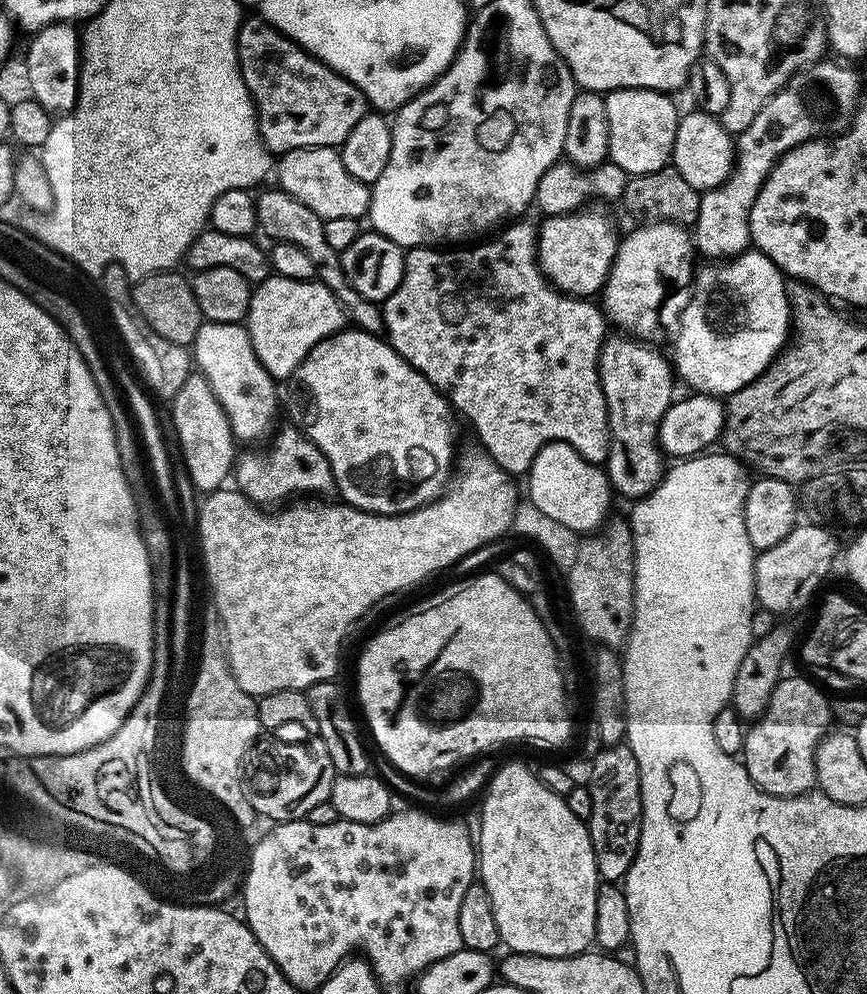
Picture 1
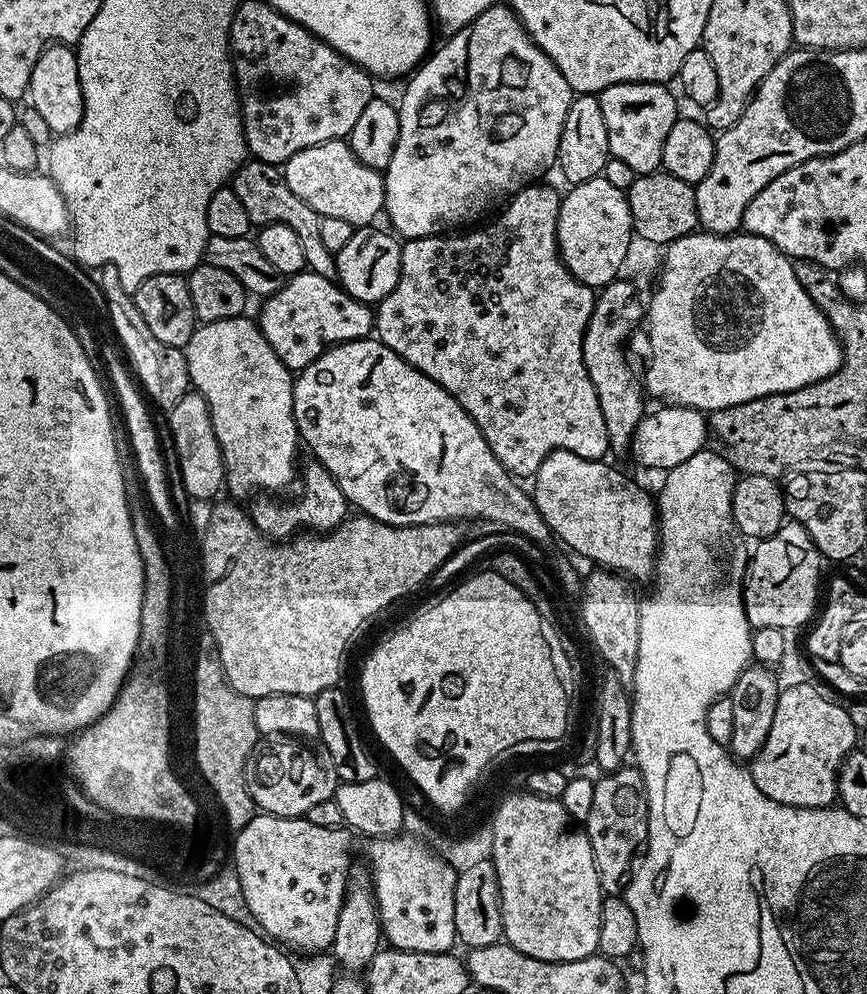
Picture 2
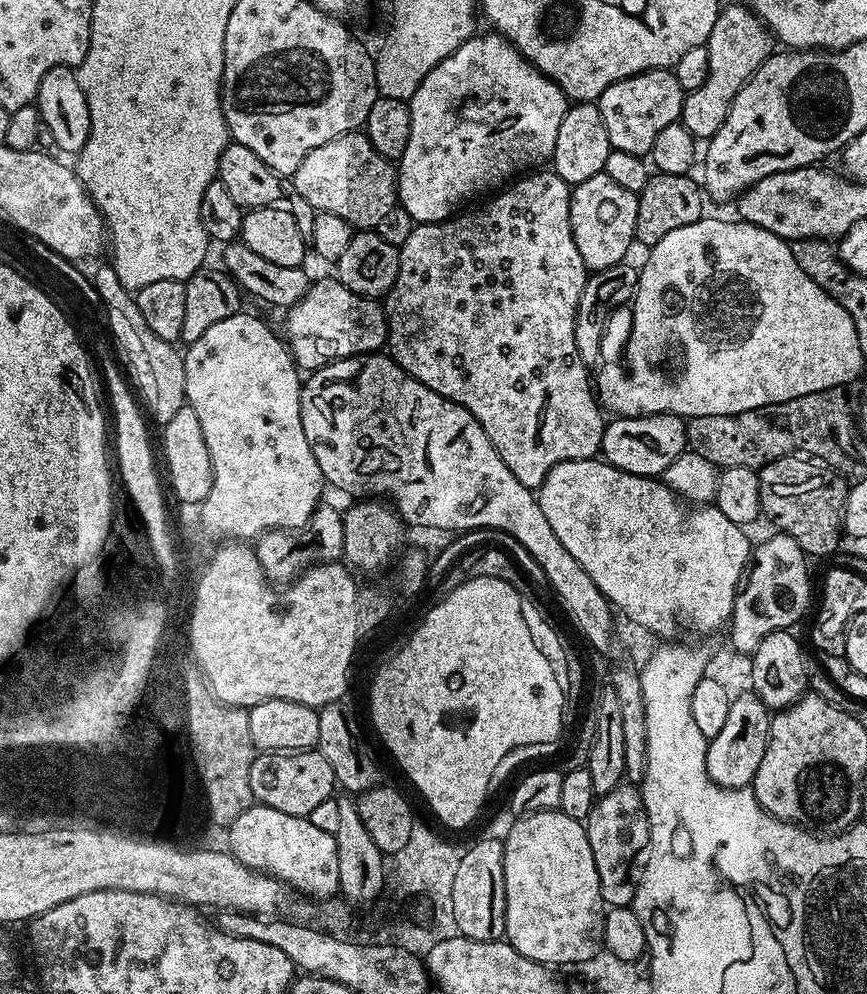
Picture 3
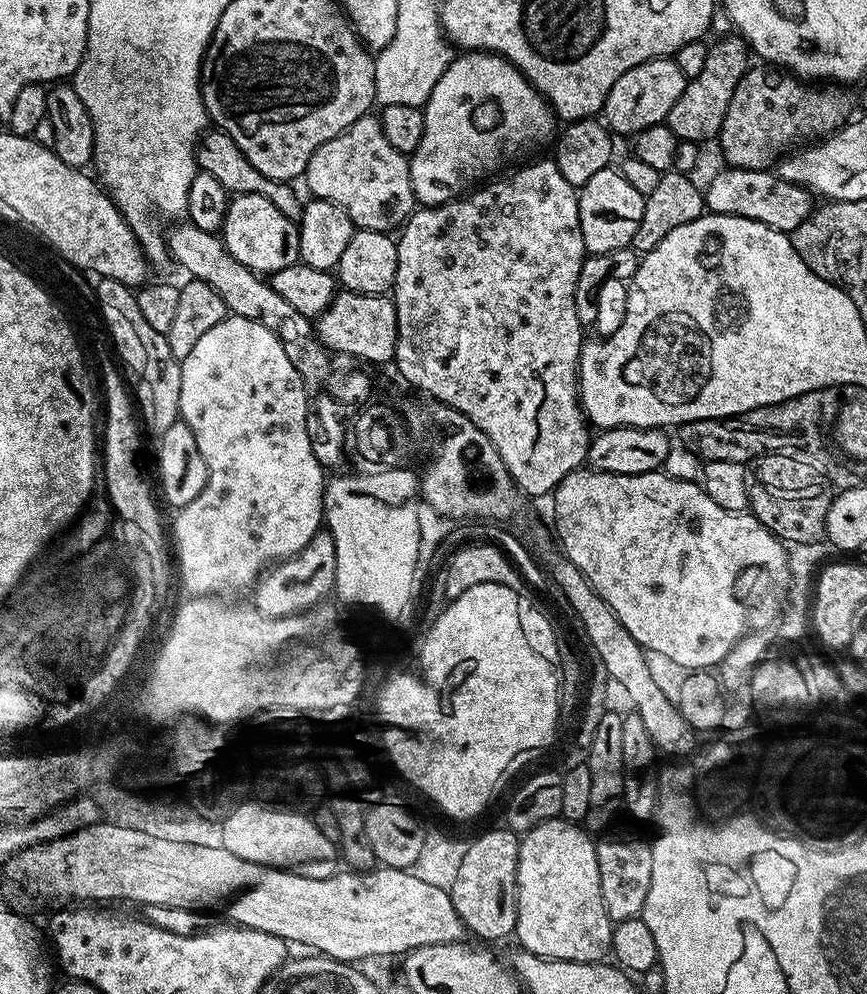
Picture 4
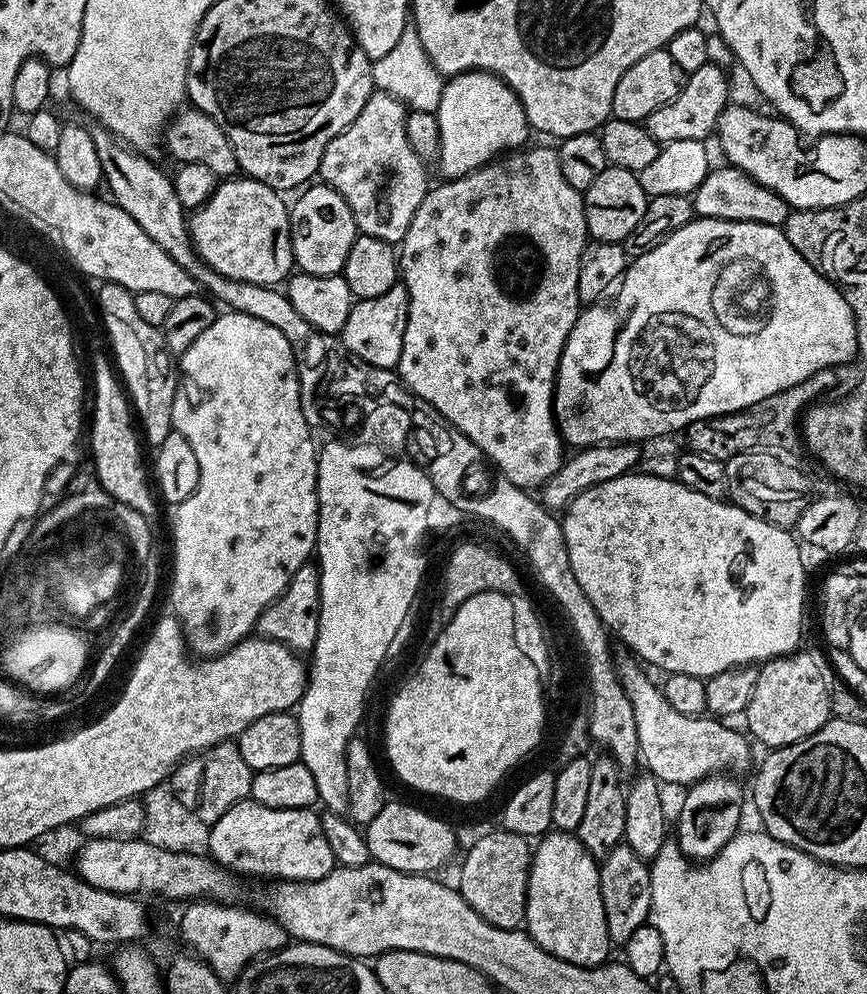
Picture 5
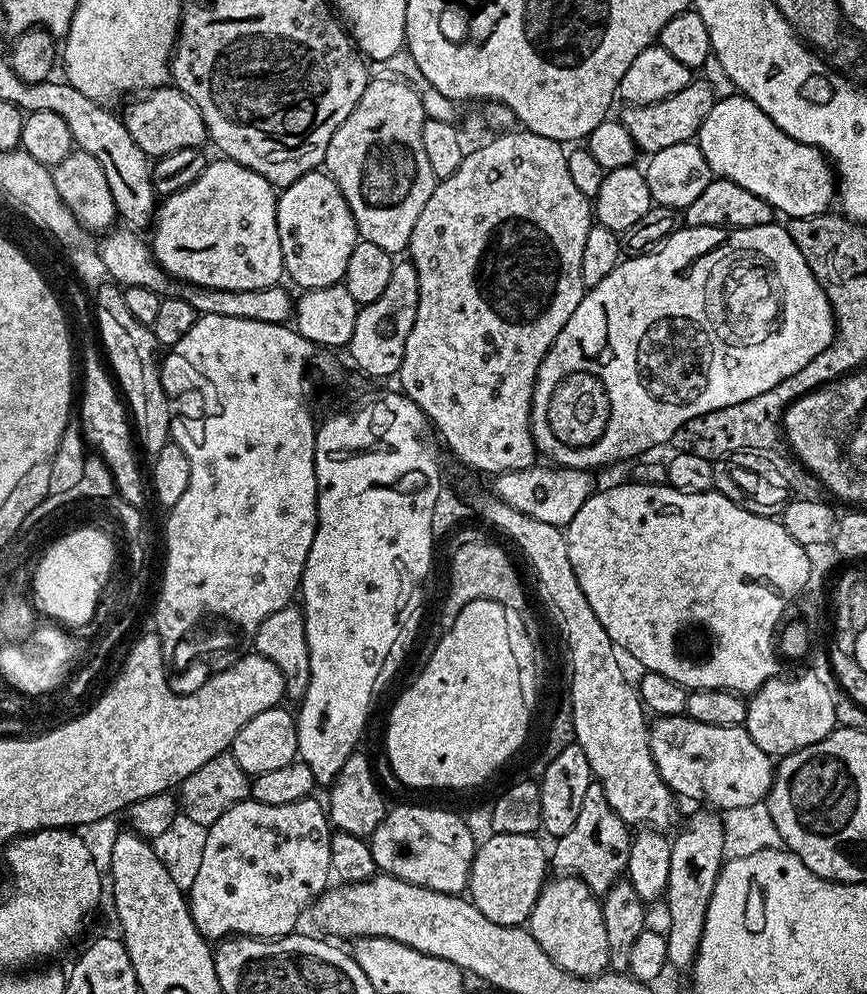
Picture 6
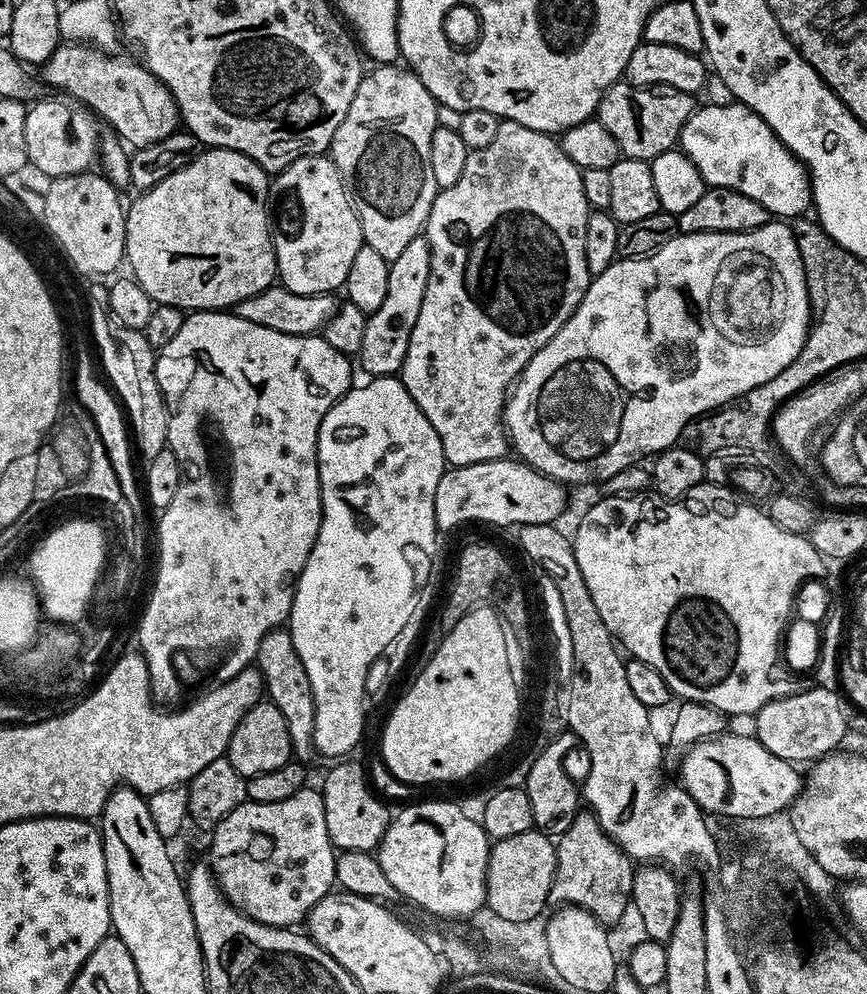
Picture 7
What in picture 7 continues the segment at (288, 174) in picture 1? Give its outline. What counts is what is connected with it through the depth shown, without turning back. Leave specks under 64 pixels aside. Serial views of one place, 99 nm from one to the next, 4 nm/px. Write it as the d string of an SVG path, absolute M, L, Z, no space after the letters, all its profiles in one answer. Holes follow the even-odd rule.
M381 64L373 67L373 69L369 76L368 73L361 75L358 94L354 94L354 102L350 102L350 110L346 114L346 118L342 118L342 126L338 126L338 130L334 130L330 155L333 162L338 166L340 177L343 178L348 189L348 195L352 197L352 205L356 207L365 245L370 250L382 254L382 258L391 261L398 258L398 254L402 254L402 250L406 250L406 246L410 246L410 242L414 242L416 236L421 235L424 225L428 223L430 206L438 191L434 182L434 170L430 167L430 138L434 138L434 130L438 126L436 122L438 105L436 99L430 94L430 90L426 90L426 86L422 86L422 82L407 67L397 66L396 64Z

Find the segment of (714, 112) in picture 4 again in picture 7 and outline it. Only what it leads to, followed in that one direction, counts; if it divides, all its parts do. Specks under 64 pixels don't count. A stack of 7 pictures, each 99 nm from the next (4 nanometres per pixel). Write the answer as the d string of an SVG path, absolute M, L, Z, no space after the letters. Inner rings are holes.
M617 82L604 91L604 97L600 99L598 119L602 126L606 126L606 130L610 130L614 142L618 142L621 153L627 159L651 162L658 158L658 154L671 152L677 147L680 131L698 107L696 99L693 93L677 88L653 90Z

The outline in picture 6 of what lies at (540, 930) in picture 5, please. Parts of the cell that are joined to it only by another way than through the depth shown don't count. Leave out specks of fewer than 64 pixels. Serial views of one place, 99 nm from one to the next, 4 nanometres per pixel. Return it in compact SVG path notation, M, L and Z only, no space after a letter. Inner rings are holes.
M560 874L555 878L557 880L549 879L544 889L538 894L538 902L534 902L534 910L527 927L538 942L538 946L542 946L542 950L546 950L549 958L564 972L589 978L601 975L609 967L606 922L602 918L601 901L597 893L589 890L578 877Z

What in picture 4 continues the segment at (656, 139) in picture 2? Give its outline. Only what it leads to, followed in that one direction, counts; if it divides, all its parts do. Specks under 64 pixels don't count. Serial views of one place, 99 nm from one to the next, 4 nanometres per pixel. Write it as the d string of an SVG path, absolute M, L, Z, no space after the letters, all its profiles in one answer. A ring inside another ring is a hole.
M661 58L642 62L634 66L634 70L626 70L626 74L622 74L622 78L610 86L610 94L606 94L602 109L603 123L617 137L627 138L635 137L636 133L655 124L665 123L674 102L682 98L685 83L686 77L682 70L678 70L675 59Z

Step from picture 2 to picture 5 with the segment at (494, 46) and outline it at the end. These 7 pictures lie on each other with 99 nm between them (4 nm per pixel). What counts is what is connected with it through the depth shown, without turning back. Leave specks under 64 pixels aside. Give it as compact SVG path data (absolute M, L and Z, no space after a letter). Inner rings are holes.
M461 72L447 81L435 111L440 135L441 177L457 180L501 154L520 150L529 143L530 125L522 102L505 80L493 72Z

